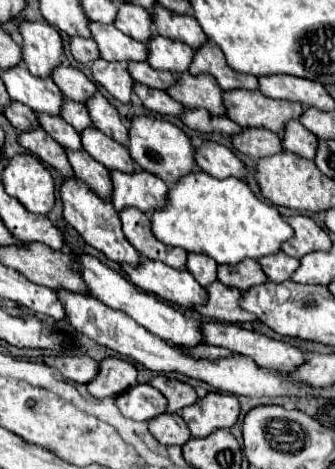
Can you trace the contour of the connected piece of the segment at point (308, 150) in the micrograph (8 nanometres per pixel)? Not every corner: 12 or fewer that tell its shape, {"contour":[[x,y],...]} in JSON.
{"contour":[[300,121],[282,137],[286,151],[314,161],[318,139]]}

